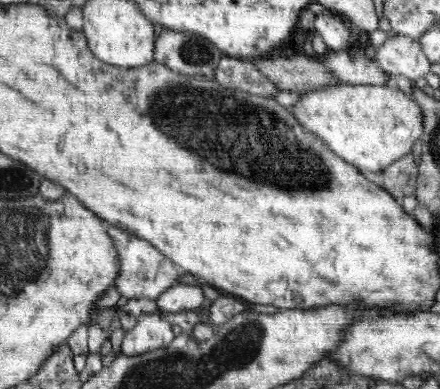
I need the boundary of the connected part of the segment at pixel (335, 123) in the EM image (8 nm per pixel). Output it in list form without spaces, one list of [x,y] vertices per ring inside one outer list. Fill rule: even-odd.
[[[368,84],[360,85],[334,85],[331,87],[322,87],[313,91],[301,93],[300,100],[294,104],[292,108],[289,108],[294,118],[301,124],[306,130],[309,130],[312,134],[315,134],[326,146],[332,151],[332,153],[338,155],[348,164],[354,165],[357,170],[366,170],[366,172],[382,172],[387,166],[400,160],[402,156],[410,154],[413,151],[414,143],[418,143],[423,134],[423,110],[417,101],[412,101],[410,97],[407,97],[404,92],[398,88],[388,86],[370,86]]]

